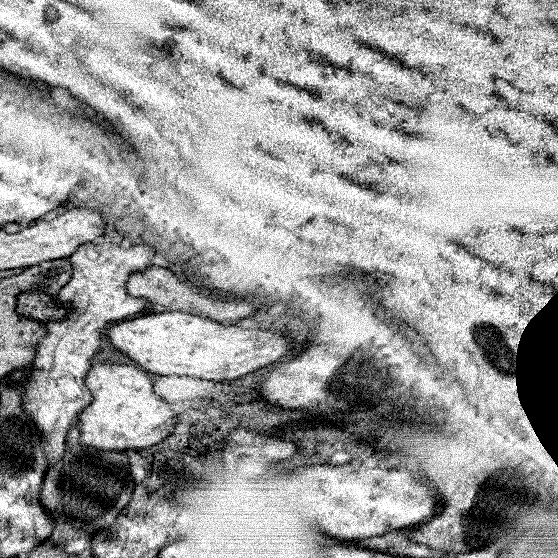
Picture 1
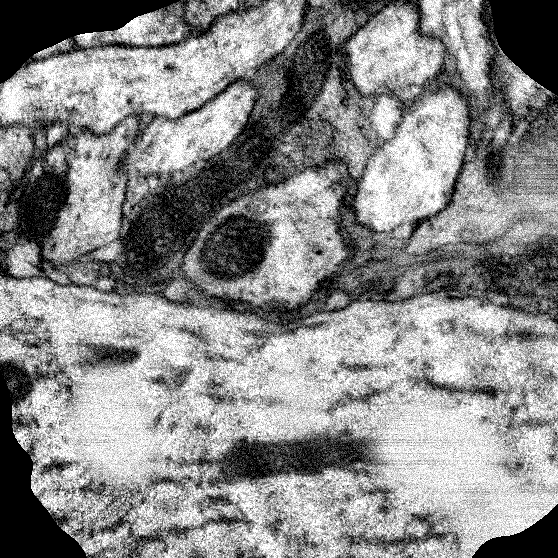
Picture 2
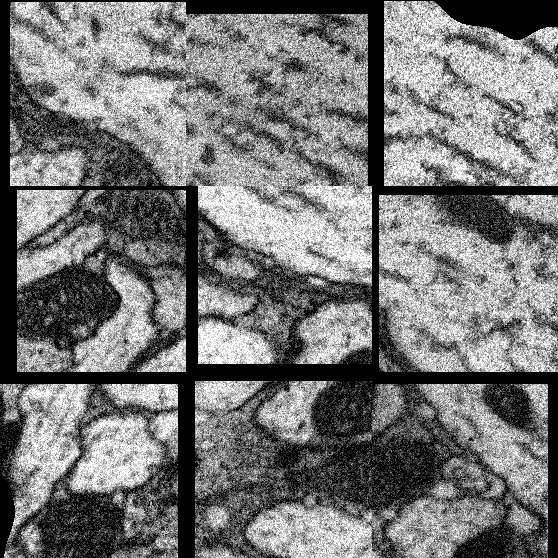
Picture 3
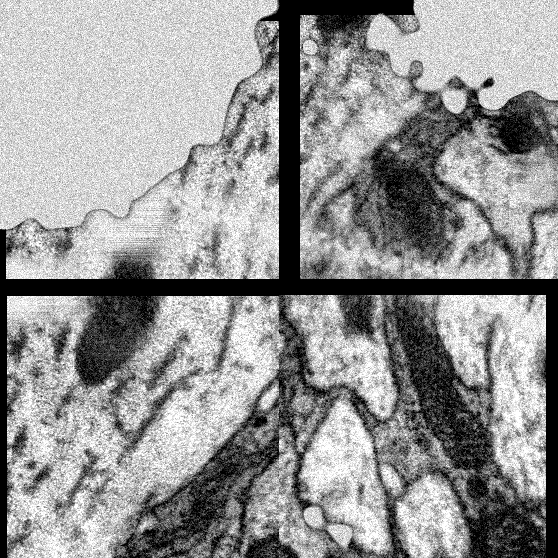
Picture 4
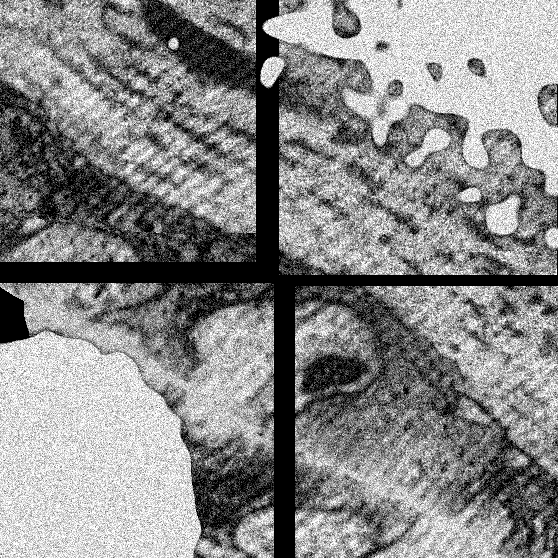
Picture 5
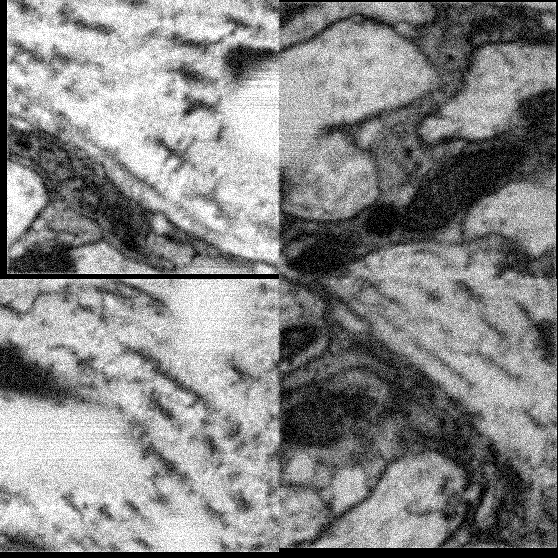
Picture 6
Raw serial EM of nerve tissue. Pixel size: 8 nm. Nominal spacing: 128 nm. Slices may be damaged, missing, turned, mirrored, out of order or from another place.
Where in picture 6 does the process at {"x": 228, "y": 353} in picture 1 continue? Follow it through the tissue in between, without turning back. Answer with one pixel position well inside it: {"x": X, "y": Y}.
{"x": 362, "y": 63}

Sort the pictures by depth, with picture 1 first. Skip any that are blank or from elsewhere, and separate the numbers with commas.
1, 3, 2, 4, 6, 5

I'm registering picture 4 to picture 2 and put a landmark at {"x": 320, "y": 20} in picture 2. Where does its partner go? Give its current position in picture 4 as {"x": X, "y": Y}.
{"x": 483, "y": 462}

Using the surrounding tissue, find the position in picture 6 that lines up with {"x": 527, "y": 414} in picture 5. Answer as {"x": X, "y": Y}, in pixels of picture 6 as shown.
{"x": 481, "y": 399}

